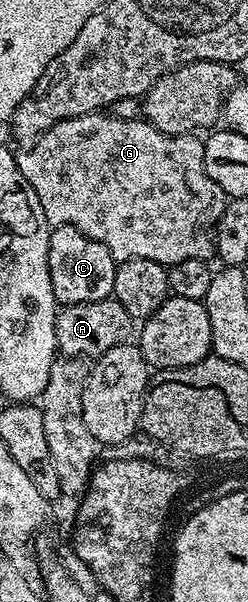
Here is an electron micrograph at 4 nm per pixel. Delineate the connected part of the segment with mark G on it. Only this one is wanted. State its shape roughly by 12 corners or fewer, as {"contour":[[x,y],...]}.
{"contour":[[98,111],[16,154],[119,263],[214,252],[200,136]]}

